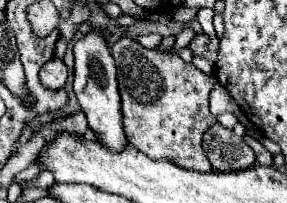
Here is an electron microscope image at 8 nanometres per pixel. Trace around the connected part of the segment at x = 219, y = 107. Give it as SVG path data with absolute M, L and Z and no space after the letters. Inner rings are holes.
M218 82L214 84L214 88L210 92L210 112L214 116L218 116L222 112L232 112L232 114L240 112L240 106L234 102L230 92L222 84L218 84Z

